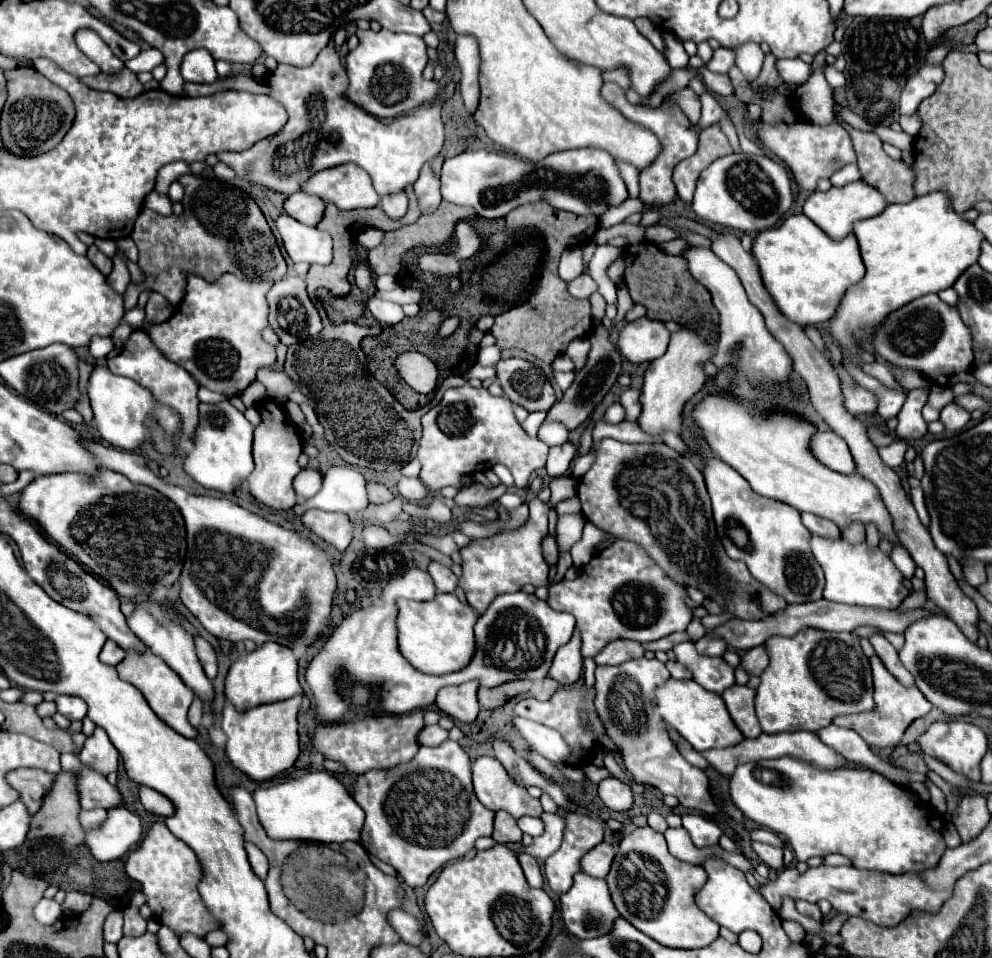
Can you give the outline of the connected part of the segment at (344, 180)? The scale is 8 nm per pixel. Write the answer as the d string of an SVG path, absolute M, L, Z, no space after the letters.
M341 164L313 174L307 182L303 182L301 192L319 196L323 202L331 202L339 210L373 208L379 202L369 174L355 164Z

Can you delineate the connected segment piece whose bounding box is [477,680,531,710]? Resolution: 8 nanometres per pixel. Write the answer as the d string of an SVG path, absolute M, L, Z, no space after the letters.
M527 680L507 682L507 684L501 684L497 688L491 688L491 690L479 688L477 700L479 700L481 708L495 710L495 708L501 708L503 704L507 704L507 700L511 700L511 698L515 698L519 694L527 694L529 688L531 688L531 682L527 682Z

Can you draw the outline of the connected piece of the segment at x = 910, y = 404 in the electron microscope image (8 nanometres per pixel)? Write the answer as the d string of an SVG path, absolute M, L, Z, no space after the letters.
M911 390L907 394L907 402L899 412L897 424L897 438L901 440L917 440L927 432L927 424L921 418L921 408L927 402L929 390Z

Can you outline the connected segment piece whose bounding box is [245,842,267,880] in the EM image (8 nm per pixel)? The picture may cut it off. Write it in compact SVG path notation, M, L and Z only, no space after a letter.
M245 844L245 850L247 850L247 856L249 856L249 864L251 864L251 868L253 868L253 872L261 878L261 880L265 880L267 878L267 858L265 858L265 854L257 848L257 846L253 846L253 844Z

